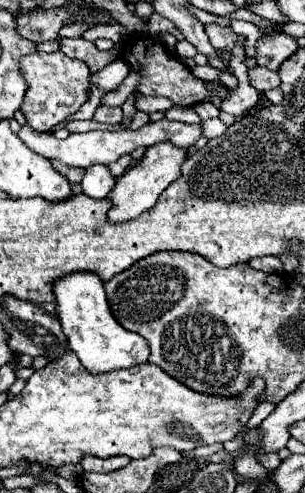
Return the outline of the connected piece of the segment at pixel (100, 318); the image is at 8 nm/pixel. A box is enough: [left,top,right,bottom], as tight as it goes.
[54,273,148,373]

